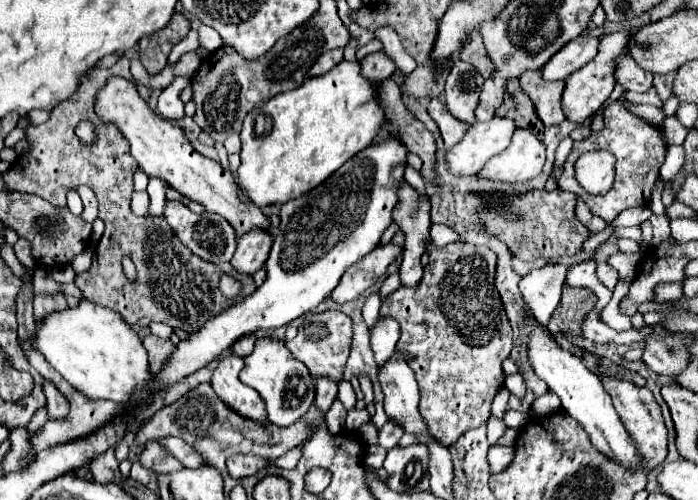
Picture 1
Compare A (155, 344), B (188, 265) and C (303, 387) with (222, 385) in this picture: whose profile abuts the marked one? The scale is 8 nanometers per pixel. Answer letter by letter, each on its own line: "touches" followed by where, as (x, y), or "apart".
A: apart
B: apart
C: touches (255, 390)

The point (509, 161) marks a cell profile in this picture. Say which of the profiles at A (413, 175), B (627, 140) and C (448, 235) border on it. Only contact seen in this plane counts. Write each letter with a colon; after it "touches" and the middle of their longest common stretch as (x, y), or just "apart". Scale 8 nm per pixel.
A: apart
B: apart
C: apart

